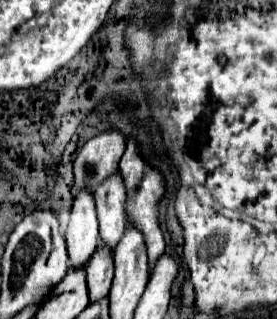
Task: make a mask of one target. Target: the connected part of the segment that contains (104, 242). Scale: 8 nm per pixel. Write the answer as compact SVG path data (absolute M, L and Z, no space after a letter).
M120 173L106 179L94 191L94 197L96 197L96 215L100 225L100 247L114 251L126 229L124 185Z

